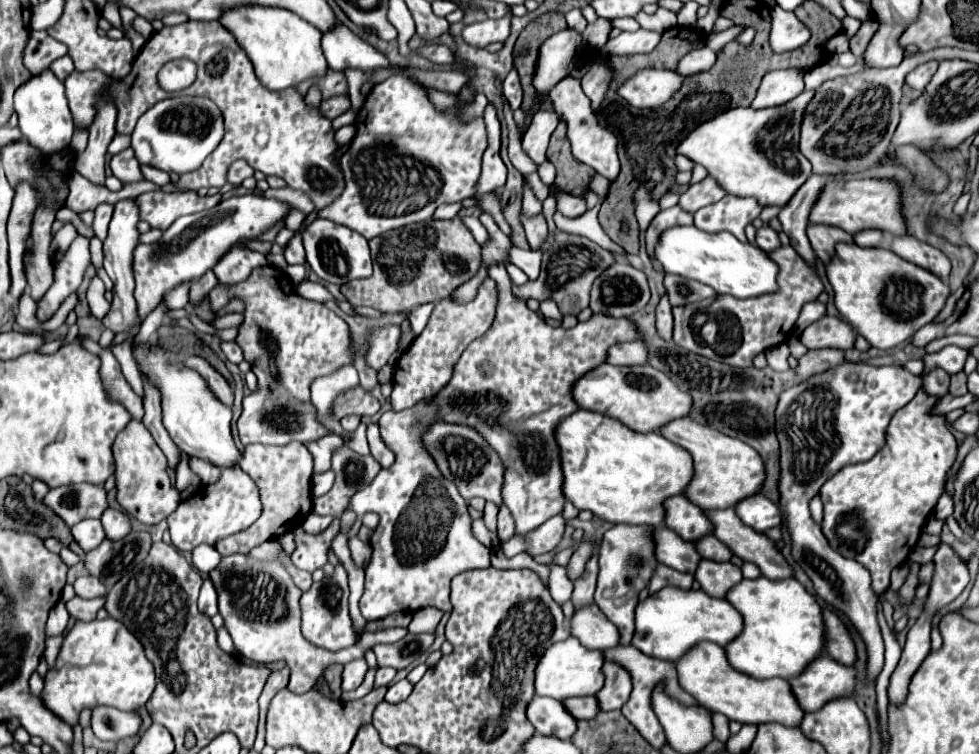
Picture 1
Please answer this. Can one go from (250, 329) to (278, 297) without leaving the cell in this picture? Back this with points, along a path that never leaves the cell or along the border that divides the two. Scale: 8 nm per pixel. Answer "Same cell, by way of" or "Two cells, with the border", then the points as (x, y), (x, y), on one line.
Same cell, by way of (250, 311)

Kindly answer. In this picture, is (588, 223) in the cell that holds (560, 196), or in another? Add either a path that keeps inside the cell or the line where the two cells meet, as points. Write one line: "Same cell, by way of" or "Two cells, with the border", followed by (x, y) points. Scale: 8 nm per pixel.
Two cells, with the border (558, 210), (562, 215), (564, 215), (564, 217), (567, 217), (568, 219), (574, 219), (580, 217), (588, 209)

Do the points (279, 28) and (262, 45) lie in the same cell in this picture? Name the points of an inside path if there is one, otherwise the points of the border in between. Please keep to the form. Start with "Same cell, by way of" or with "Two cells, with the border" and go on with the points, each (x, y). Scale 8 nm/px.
Same cell, by way of (271, 35)

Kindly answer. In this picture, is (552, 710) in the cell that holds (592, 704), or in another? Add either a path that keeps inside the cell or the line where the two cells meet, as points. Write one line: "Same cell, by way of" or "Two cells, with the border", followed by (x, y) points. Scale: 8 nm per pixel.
Two cells, with the border (562, 702), (562, 705), (565, 705), (565, 708), (570, 712), (570, 715), (573, 715), (577, 720)

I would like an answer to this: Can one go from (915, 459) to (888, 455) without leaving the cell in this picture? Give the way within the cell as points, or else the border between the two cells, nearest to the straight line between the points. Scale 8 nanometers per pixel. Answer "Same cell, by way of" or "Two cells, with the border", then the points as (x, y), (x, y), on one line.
Same cell, by way of (897, 463)

